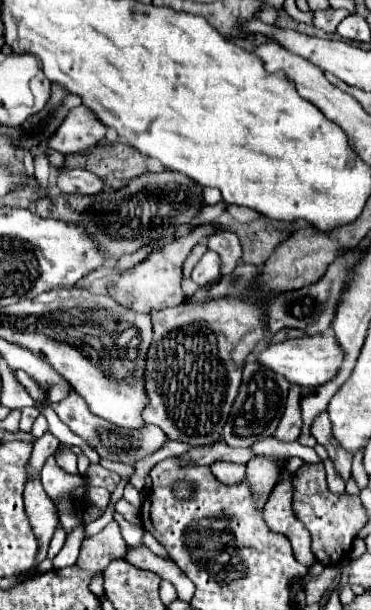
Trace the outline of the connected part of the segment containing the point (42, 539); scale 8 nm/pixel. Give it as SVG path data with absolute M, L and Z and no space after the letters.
M40 478L32 479L30 483L26 483L24 489L24 507L32 525L32 531L38 539L38 557L34 561L32 571L38 569L38 565L46 559L48 553L48 545L52 541L54 529L58 525L58 515L54 509L52 499L44 493Z

